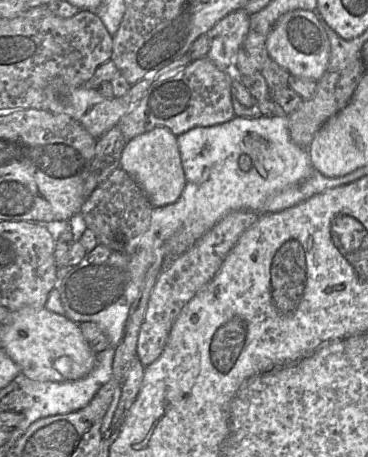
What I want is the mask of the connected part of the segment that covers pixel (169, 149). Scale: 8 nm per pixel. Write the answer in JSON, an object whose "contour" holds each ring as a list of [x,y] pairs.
{"contour":[[[156,127],[129,140],[122,151],[119,167],[136,180],[153,207],[176,202],[185,186],[177,136],[166,127]]]}

